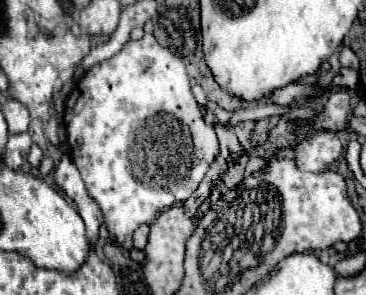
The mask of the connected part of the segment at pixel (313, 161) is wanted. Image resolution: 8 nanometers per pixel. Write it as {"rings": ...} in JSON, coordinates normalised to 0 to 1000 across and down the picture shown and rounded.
{"rings":[[[858,444],[809,498],[809,553],[831,580],[885,580],[934,519],[934,485],[918,451]]]}

